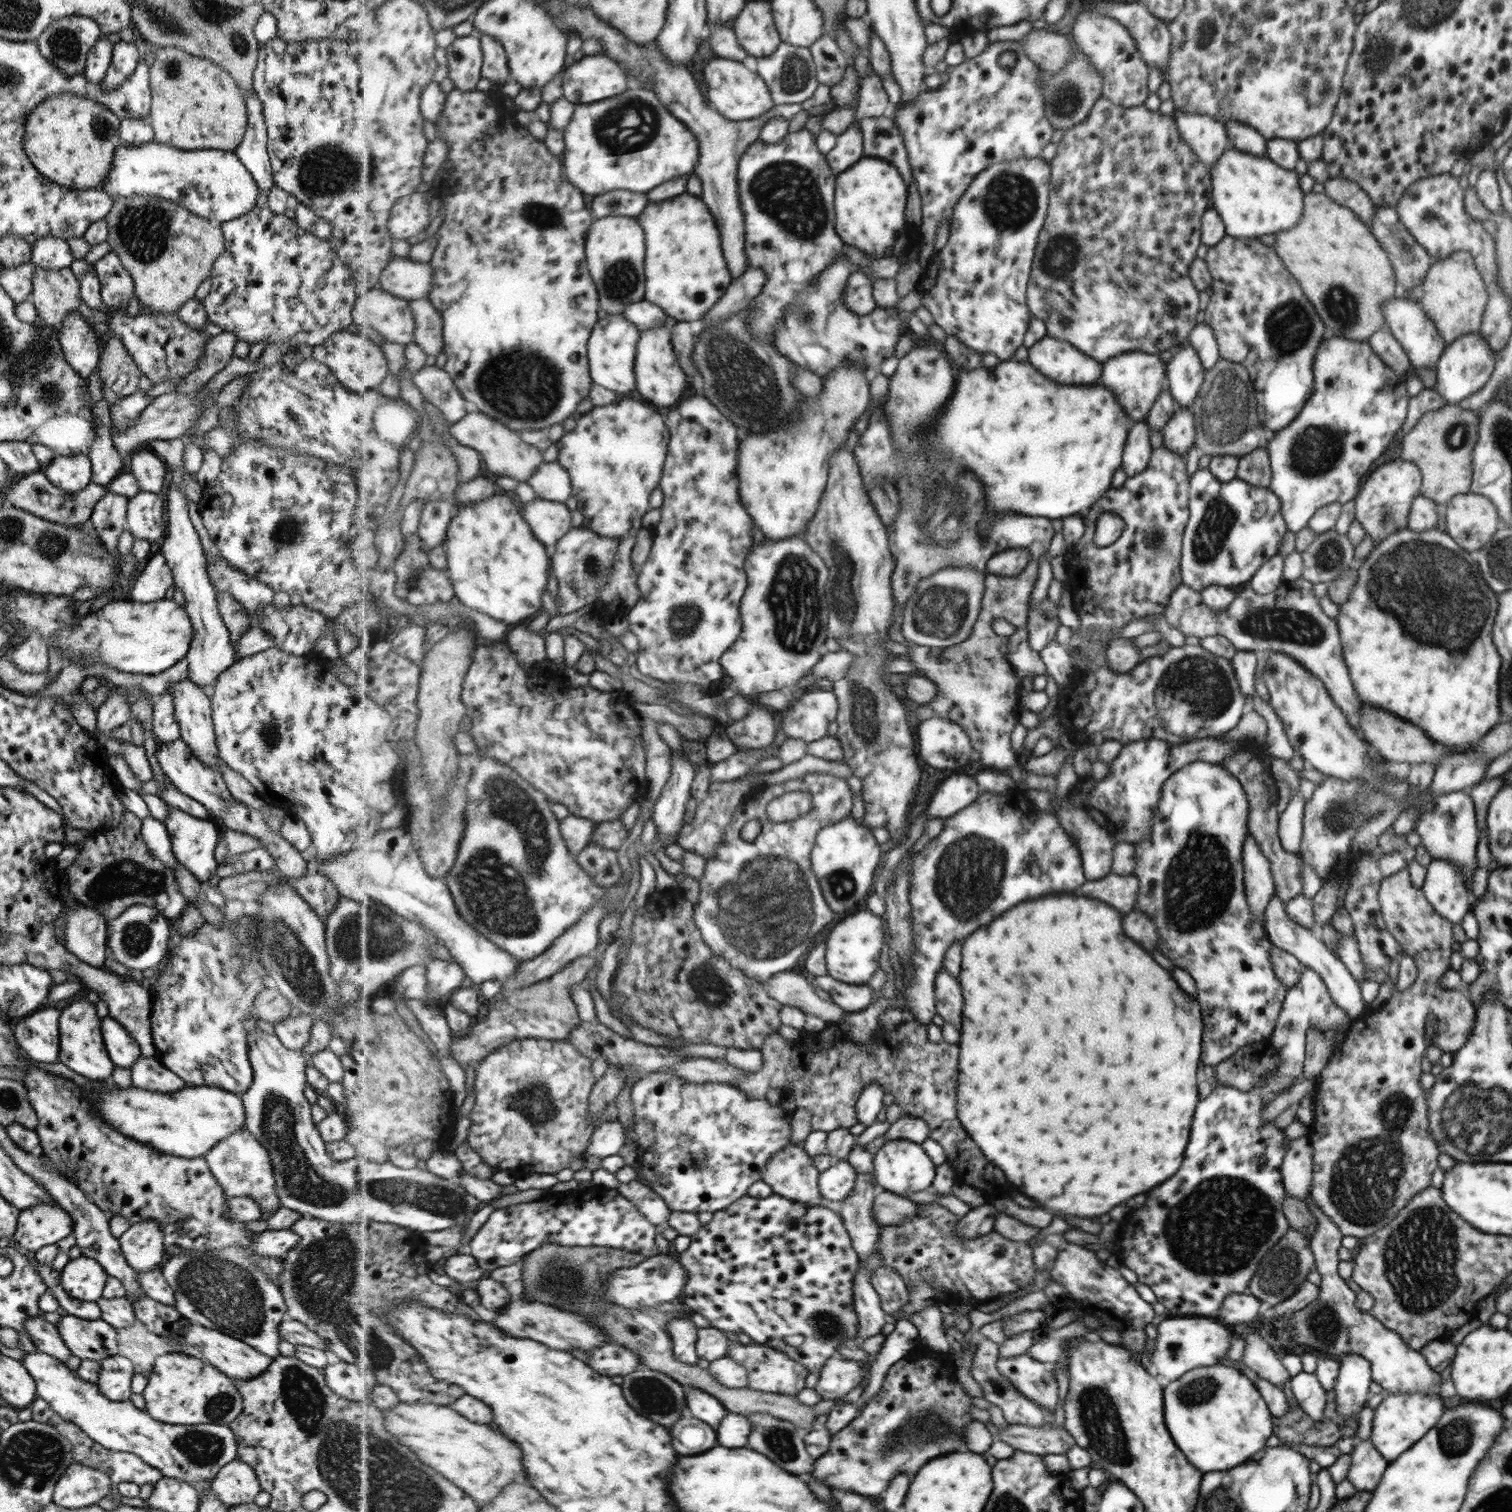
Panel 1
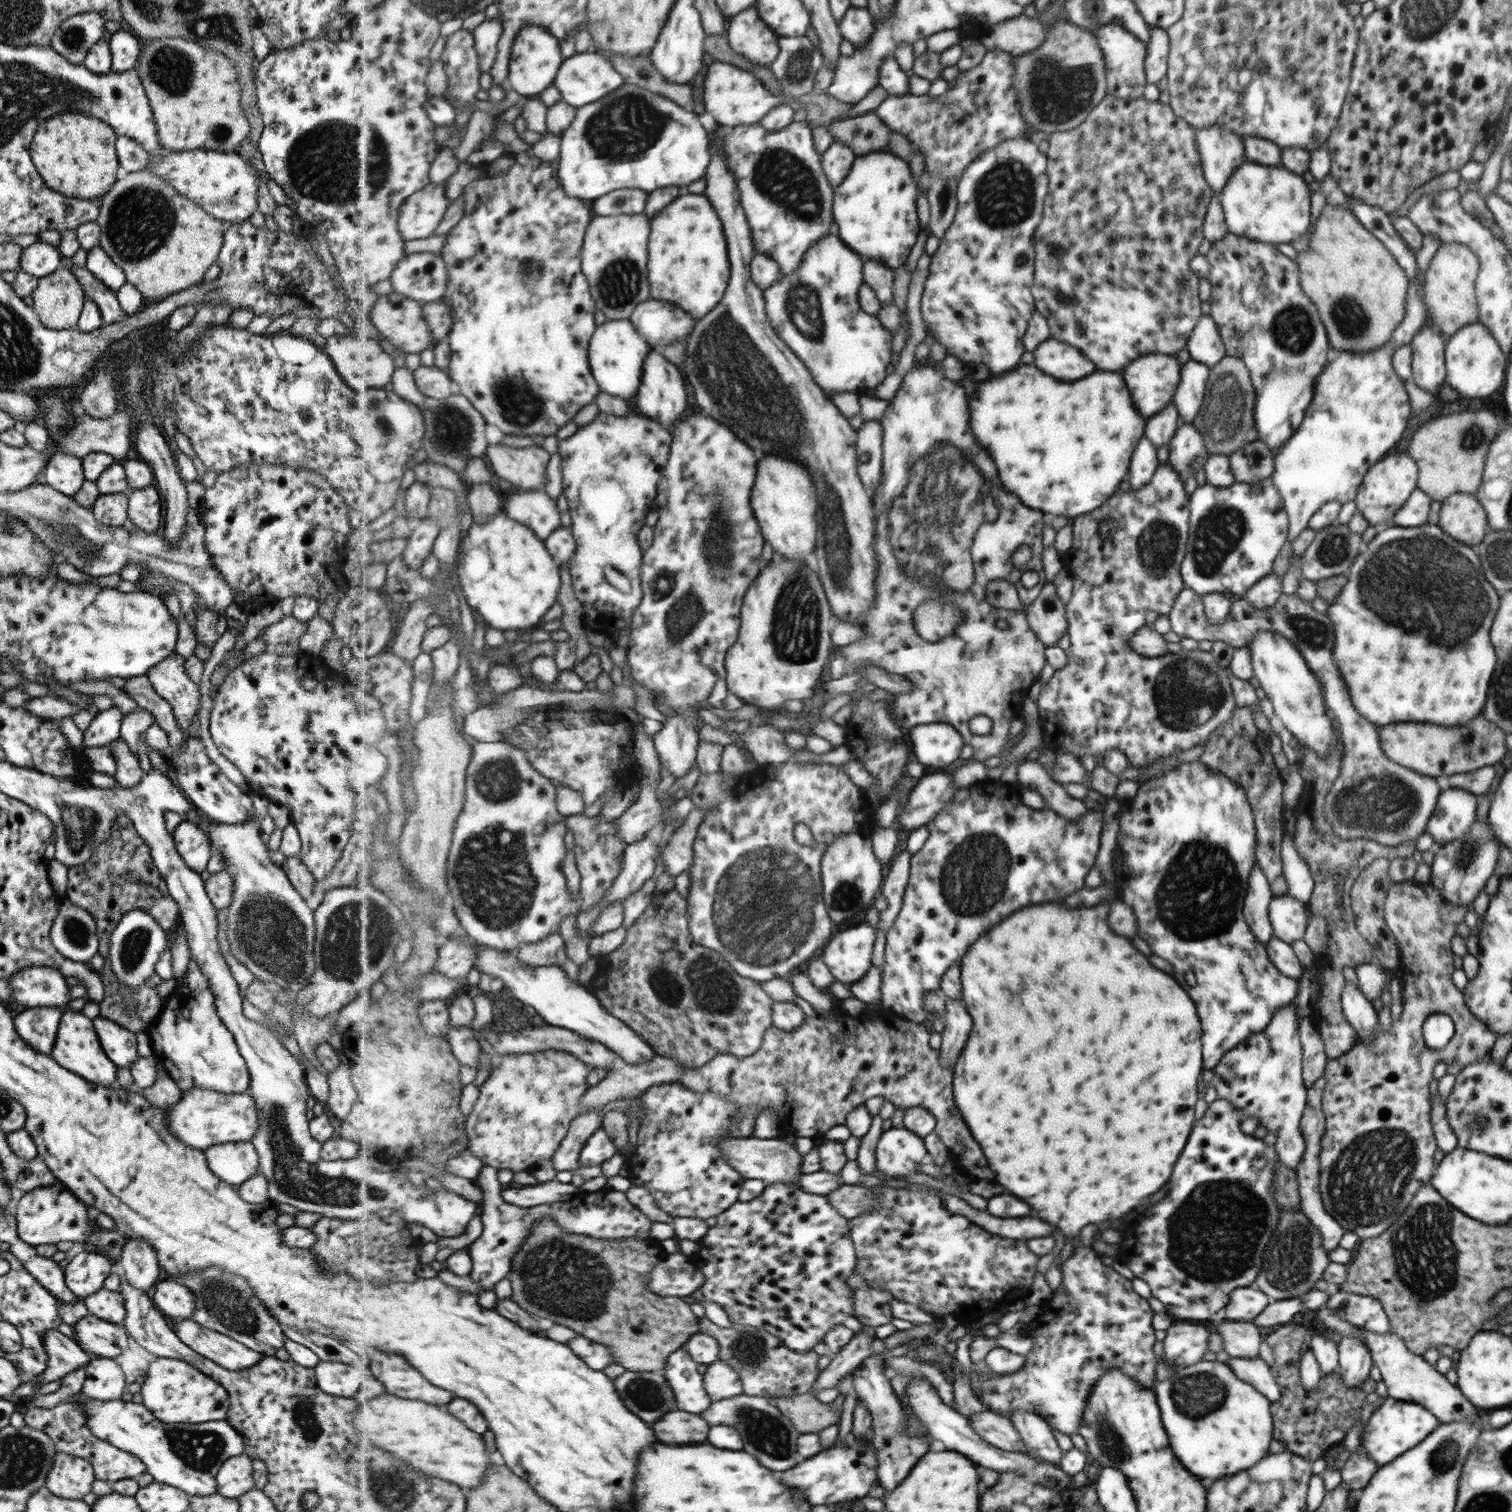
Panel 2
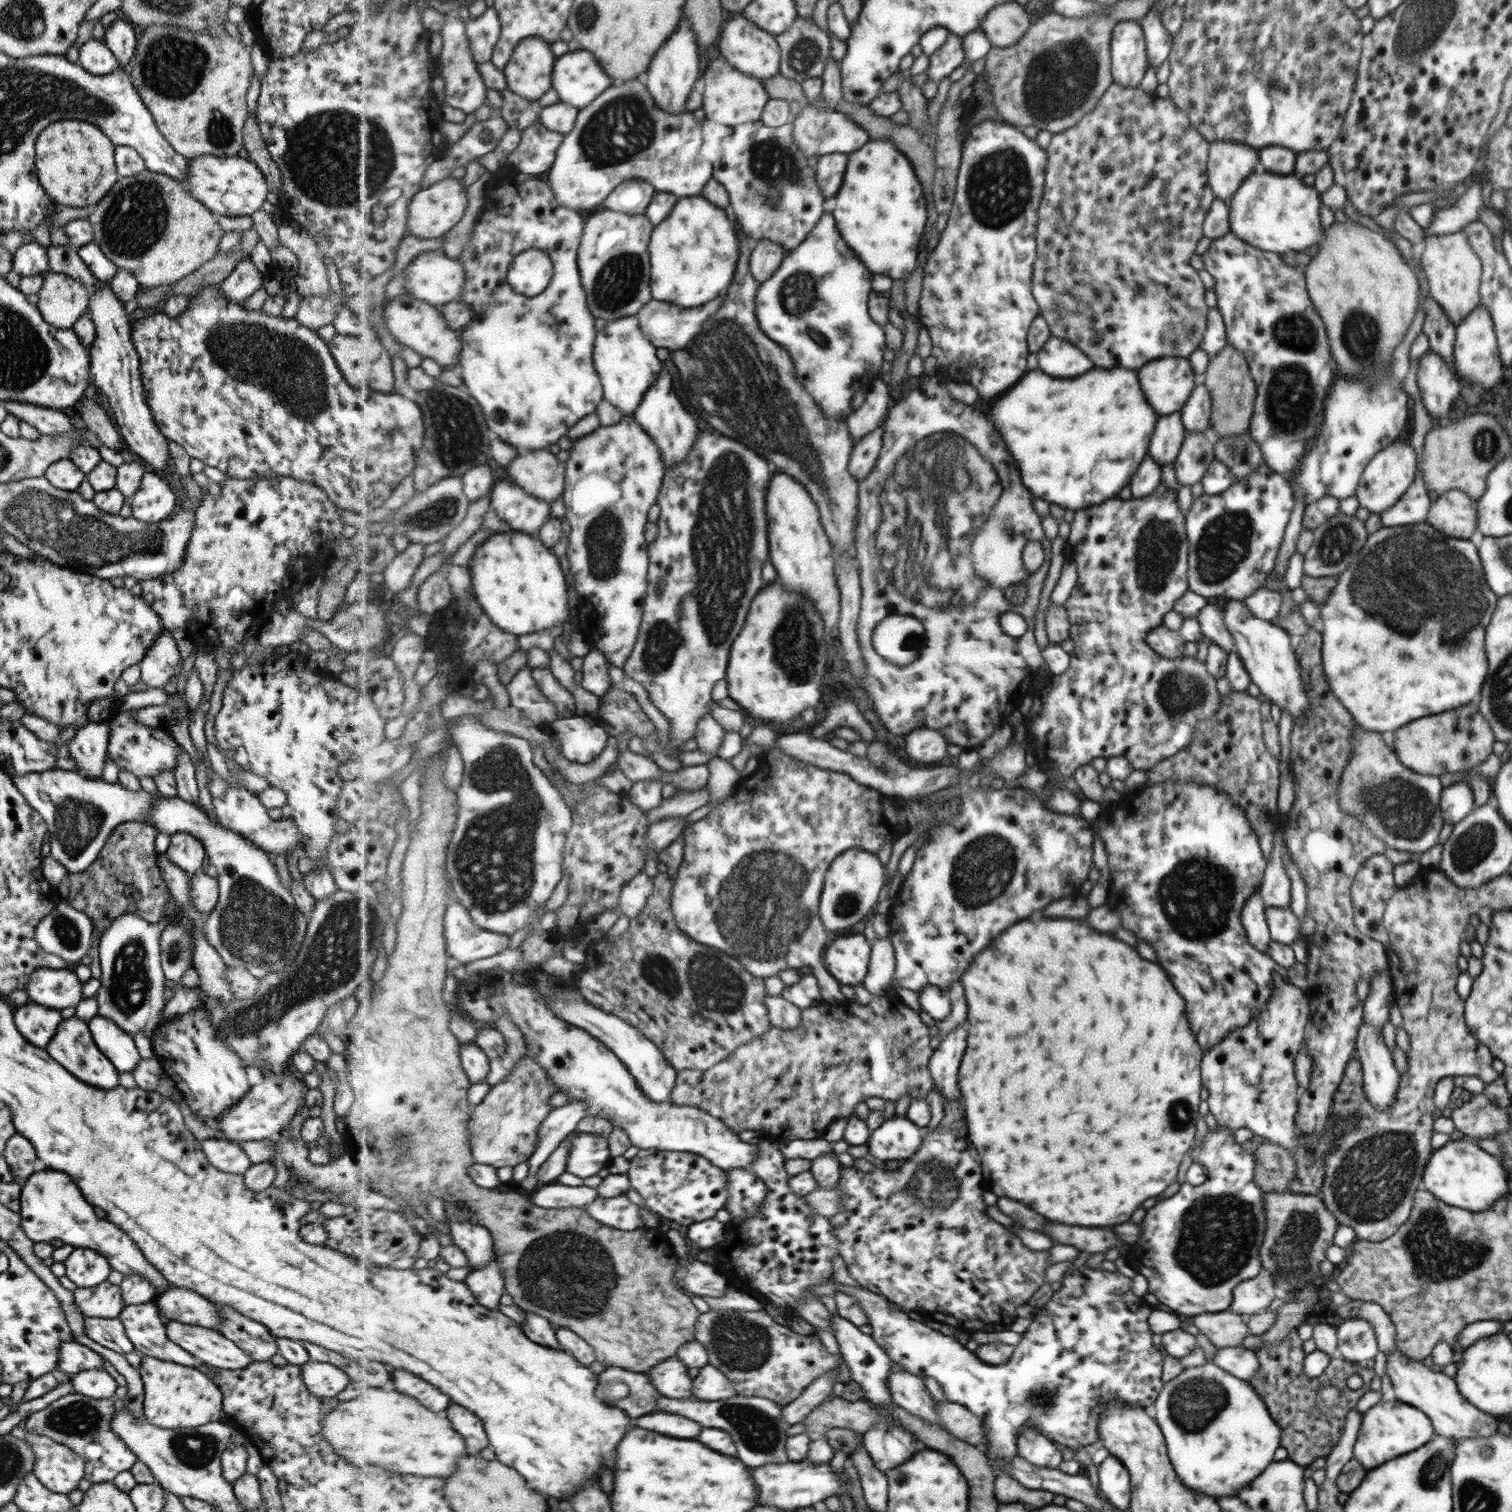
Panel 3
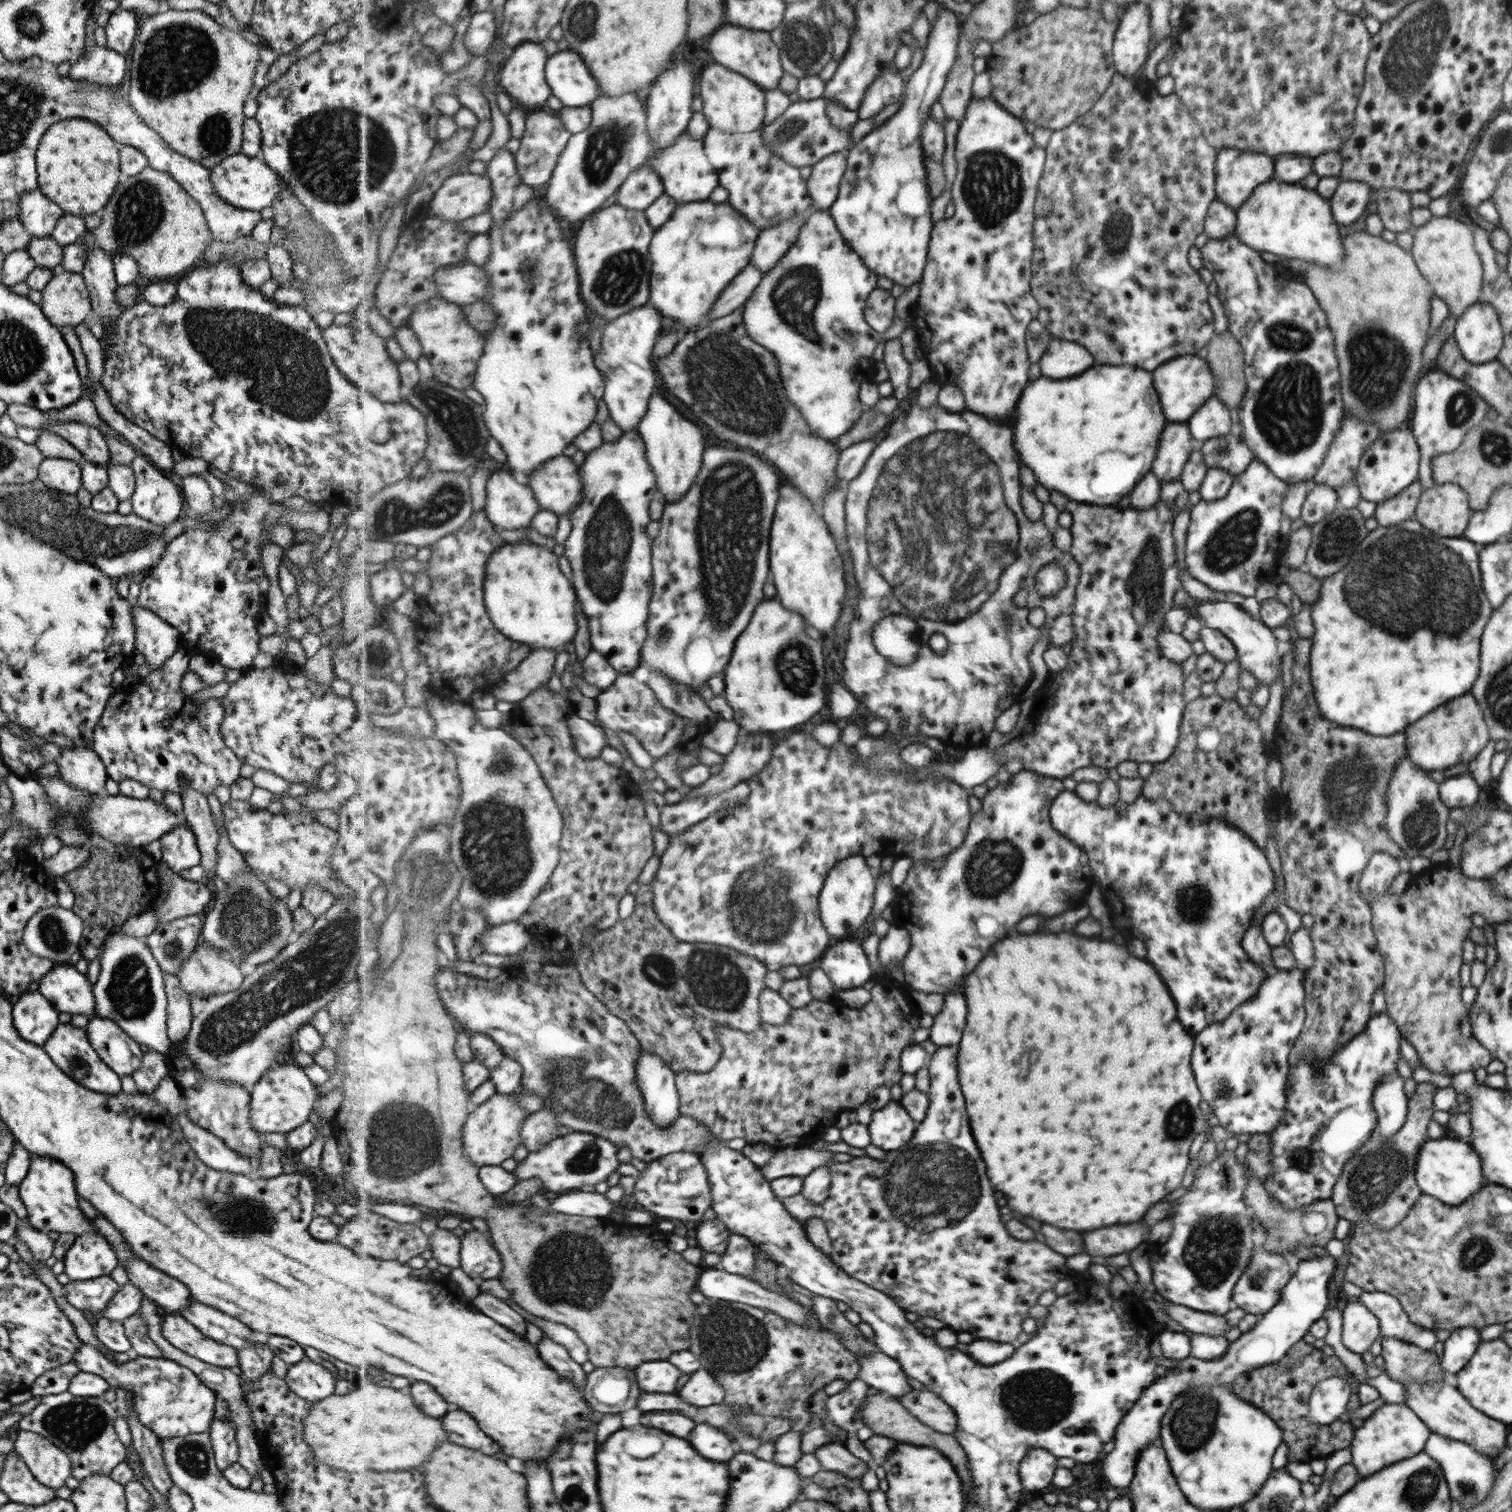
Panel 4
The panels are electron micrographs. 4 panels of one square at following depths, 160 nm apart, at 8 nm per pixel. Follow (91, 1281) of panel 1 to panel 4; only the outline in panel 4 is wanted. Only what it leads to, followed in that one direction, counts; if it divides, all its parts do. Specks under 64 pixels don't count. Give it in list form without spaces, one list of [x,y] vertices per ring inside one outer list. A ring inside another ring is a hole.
[[[99,1233],[76,1236],[61,1260],[70,1281],[108,1275],[118,1265],[115,1251]]]

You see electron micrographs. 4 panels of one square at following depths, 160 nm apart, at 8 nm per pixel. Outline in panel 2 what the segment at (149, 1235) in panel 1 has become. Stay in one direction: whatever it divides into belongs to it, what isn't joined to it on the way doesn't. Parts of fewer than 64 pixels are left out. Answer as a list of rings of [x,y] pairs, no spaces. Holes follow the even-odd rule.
[[[128,1238],[120,1252],[119,1264],[123,1267],[124,1281],[137,1290],[150,1293],[163,1277],[155,1258],[155,1251],[146,1242]]]

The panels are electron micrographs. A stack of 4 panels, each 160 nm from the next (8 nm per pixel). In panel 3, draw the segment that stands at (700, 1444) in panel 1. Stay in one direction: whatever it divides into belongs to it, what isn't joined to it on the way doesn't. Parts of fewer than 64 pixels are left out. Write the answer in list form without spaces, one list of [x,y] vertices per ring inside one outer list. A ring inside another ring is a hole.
[[[667,1412],[641,1415],[637,1424],[641,1428],[655,1430],[673,1438],[697,1438],[701,1434],[701,1426],[697,1422],[679,1414],[667,1414]]]

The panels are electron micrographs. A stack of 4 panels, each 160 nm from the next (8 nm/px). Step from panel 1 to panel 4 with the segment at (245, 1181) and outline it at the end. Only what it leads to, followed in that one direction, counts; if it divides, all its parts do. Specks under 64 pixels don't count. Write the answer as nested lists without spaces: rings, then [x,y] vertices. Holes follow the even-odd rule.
[[[181,1108],[182,1112],[175,1119],[195,1156],[213,1170],[246,1175],[249,1170],[248,1158],[229,1150],[215,1135],[193,1124],[185,1115],[184,1109]]]

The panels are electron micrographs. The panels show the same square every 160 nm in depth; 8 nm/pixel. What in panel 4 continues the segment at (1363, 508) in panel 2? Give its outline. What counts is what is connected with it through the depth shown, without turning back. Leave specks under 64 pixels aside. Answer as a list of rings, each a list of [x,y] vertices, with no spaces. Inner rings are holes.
[[[1395,428],[1384,431],[1373,444],[1367,448],[1359,461],[1355,482],[1360,498],[1377,504],[1399,494],[1418,478],[1418,465],[1421,463],[1421,452],[1412,431],[1405,428]]]

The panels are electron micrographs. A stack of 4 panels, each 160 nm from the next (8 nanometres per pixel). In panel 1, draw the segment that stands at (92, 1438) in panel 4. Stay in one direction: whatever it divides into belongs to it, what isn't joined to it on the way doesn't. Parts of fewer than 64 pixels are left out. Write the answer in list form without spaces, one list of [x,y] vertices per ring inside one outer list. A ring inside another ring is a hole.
[[[35,1397],[35,1400],[32,1400],[28,1407],[31,1410],[30,1420],[55,1427],[55,1430],[71,1443],[71,1459],[95,1470],[103,1471],[113,1484],[116,1485],[118,1482],[132,1482],[137,1486],[149,1483],[153,1486],[155,1482],[163,1478],[159,1470],[145,1464],[139,1457],[133,1454],[110,1452],[109,1450],[103,1449],[99,1444],[91,1441],[91,1438],[88,1438],[76,1424],[63,1420],[58,1414],[55,1414],[51,1410],[51,1407],[44,1400],[41,1400],[41,1398]]]

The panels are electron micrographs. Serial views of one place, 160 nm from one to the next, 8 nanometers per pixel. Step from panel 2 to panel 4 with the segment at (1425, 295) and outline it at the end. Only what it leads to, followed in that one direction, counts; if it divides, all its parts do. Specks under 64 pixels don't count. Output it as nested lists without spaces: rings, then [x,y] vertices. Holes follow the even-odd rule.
[[[1432,216],[1425,225],[1421,225],[1413,230],[1412,246],[1410,253],[1414,255],[1415,262],[1418,263],[1419,270],[1422,271],[1423,278],[1431,283],[1432,294],[1445,302],[1448,309],[1448,315],[1457,318],[1467,308],[1475,302],[1475,294],[1482,288],[1481,284],[1481,265],[1477,250],[1473,250],[1473,238],[1471,230],[1461,224],[1457,219],[1451,217]]]

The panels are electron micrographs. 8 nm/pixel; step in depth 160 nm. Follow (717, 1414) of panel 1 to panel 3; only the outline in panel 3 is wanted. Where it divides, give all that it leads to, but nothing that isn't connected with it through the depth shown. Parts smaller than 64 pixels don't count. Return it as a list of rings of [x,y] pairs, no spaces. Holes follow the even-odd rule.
[[[678,1355],[654,1366],[647,1374],[663,1396],[669,1396],[669,1398],[695,1397],[694,1379],[689,1376],[689,1367]]]

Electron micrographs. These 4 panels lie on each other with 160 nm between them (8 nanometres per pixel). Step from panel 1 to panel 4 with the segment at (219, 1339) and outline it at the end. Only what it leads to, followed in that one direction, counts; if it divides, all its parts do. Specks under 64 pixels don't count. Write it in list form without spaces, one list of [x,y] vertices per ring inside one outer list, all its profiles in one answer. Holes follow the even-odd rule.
[[[162,1314],[160,1324],[161,1336],[175,1349],[197,1358],[201,1362],[235,1370],[238,1367],[237,1351],[221,1345],[211,1338],[199,1334],[187,1320],[174,1314]]]

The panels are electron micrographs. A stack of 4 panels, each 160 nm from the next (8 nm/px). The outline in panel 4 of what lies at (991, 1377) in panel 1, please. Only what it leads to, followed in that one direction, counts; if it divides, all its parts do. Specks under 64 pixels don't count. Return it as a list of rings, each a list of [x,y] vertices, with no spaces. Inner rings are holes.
[[[1041,1448],[1031,1449],[1025,1453],[1020,1466],[1020,1474],[1023,1488],[1028,1496],[1050,1484],[1054,1470],[1058,1468],[1057,1462],[1053,1454]]]

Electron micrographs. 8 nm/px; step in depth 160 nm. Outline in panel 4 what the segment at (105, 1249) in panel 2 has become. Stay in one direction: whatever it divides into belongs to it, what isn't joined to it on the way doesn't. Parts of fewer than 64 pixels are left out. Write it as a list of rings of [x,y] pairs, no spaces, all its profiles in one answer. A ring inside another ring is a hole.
[[[31,1155],[29,1168],[23,1180],[17,1185],[18,1195],[27,1211],[24,1222],[32,1229],[47,1233],[50,1230],[58,1233],[98,1233],[94,1226],[77,1207],[78,1194],[74,1187],[73,1175],[63,1163],[49,1157]],[[132,1252],[132,1257],[122,1266],[127,1272],[129,1283],[136,1286],[149,1300],[153,1301],[162,1314],[183,1311],[192,1297],[187,1287],[175,1278],[155,1270]]]

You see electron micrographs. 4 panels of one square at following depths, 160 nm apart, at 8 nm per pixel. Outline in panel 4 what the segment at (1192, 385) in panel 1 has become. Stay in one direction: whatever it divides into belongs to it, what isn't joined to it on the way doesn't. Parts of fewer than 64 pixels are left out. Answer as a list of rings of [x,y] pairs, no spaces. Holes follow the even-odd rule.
[[[1209,397],[1186,422],[1195,444],[1236,431],[1230,408],[1217,397]]]

